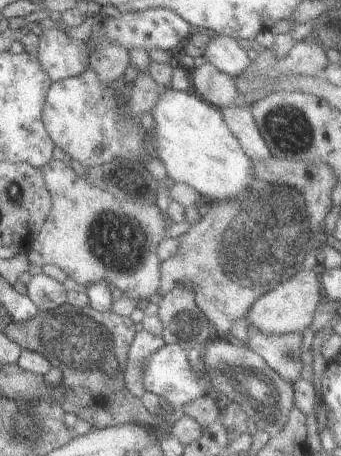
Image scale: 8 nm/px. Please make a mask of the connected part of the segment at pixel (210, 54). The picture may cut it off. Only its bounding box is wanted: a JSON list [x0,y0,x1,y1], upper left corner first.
[203,36,251,78]

